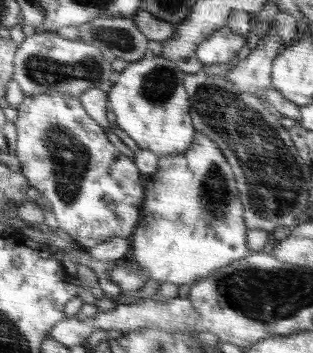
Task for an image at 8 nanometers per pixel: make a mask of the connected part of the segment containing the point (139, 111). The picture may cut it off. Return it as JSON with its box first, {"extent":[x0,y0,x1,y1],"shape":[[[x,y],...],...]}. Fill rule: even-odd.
{"extent":[107,53,194,156],"shape":[[[148,53],[143,59],[131,62],[107,85],[109,110],[117,117],[117,125],[138,144],[142,150],[148,149],[157,156],[184,153],[193,142],[194,127],[190,118],[189,98],[184,88],[186,74],[175,62]]]}

